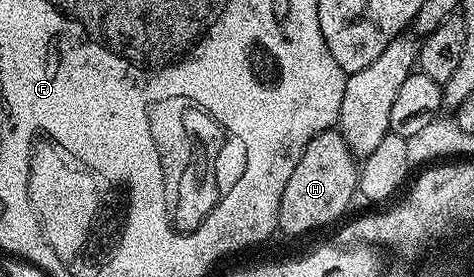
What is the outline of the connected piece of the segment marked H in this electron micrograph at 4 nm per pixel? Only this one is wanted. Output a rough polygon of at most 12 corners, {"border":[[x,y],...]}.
{"border":[[335,128],[310,139],[282,191],[279,232],[334,224],[358,161]]}

